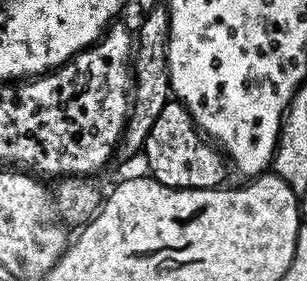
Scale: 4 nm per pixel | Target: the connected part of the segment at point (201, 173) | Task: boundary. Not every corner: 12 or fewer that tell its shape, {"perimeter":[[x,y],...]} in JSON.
{"perimeter":[[175,98],[144,139],[162,186],[225,183],[223,151]]}

